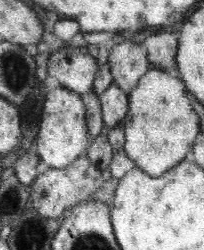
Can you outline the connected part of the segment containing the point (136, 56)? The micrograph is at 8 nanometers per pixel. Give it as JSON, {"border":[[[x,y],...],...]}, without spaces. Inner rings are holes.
{"border":[[[117,39],[111,42],[107,62],[113,74],[113,82],[128,94],[151,67],[147,59],[147,49],[131,40],[125,42]]]}

